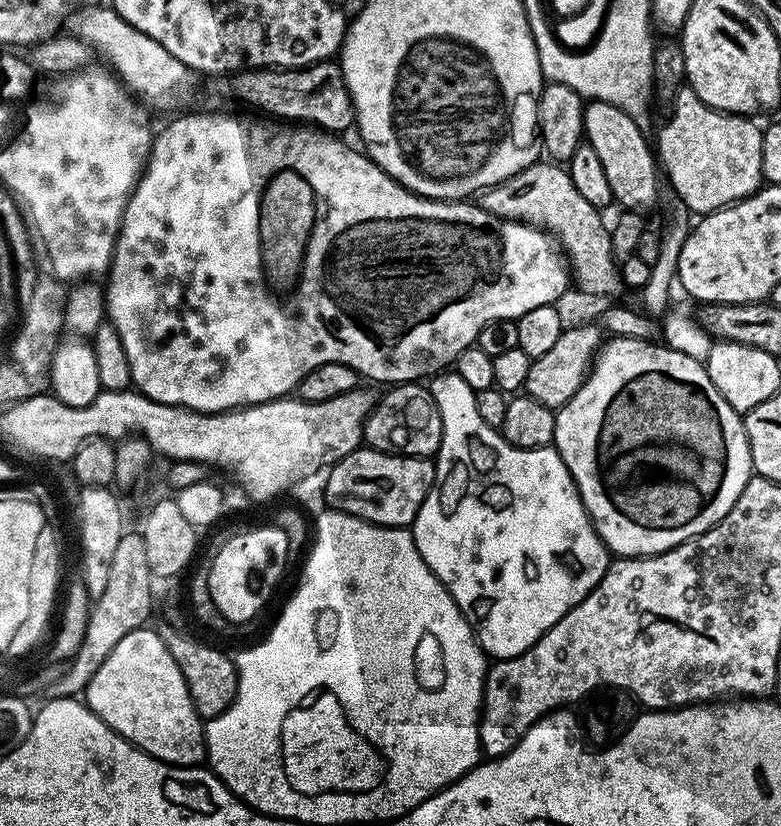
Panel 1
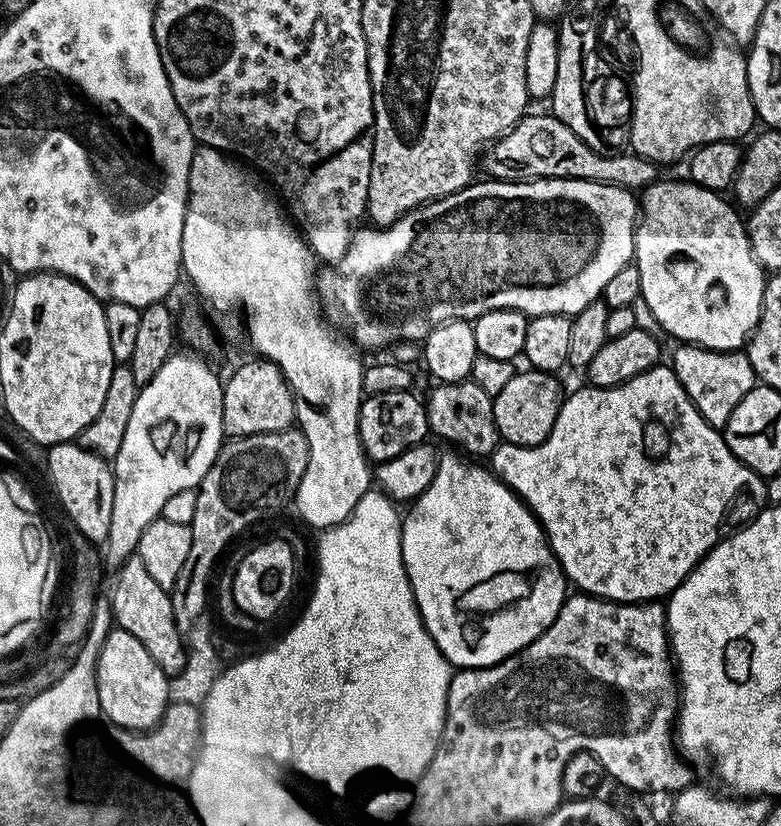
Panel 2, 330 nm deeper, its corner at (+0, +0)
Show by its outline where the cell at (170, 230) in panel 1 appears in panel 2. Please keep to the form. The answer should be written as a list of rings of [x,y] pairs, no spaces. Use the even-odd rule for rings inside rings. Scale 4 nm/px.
[[[484,178],[481,184],[473,182],[454,194],[443,196],[440,200],[431,200],[428,204],[421,204],[413,212],[399,216],[393,224],[387,225],[387,227],[361,227],[352,235],[352,244],[348,248],[348,253],[335,266],[325,267],[328,269],[324,273],[321,271],[315,277],[316,290],[323,311],[337,325],[345,324],[346,327],[352,328],[351,339],[364,350],[388,347],[391,349],[401,342],[423,342],[433,330],[445,324],[447,320],[471,322],[477,316],[499,308],[517,308],[529,318],[546,314],[558,314],[571,318],[588,304],[593,304],[595,300],[601,299],[606,282],[610,282],[611,276],[618,274],[618,270],[622,270],[622,266],[633,263],[636,251],[637,223],[637,197],[629,189],[620,188],[616,184],[599,184],[589,180],[514,181]]]

